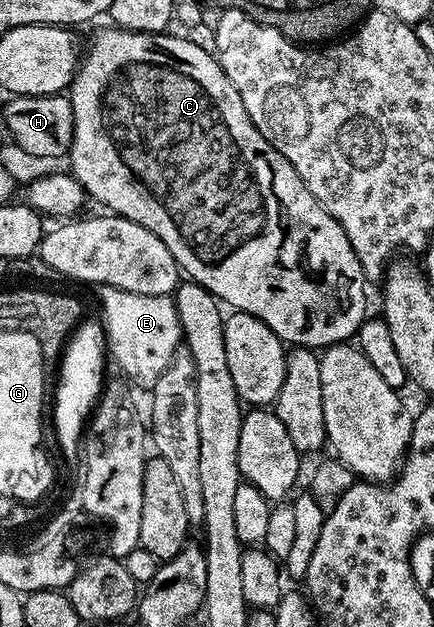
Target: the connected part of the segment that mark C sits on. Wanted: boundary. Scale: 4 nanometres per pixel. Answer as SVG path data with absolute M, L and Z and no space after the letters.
M108 28L99 30L93 37L93 46L86 53L84 50L73 75L73 82L67 90L73 108L73 141L69 145L67 162L69 161L68 168L74 179L85 188L86 194L92 200L94 197L99 204L106 205L110 214L125 217L159 235L159 239L167 243L171 255L177 260L178 269L186 278L202 285L218 302L226 306L229 304L230 310L255 315L264 325L271 327L271 331L276 337L280 337L282 342L293 347L324 351L331 345L340 345L356 338L357 328L367 319L367 282L363 267L343 227L339 227L339 223L319 204L315 195L307 191L295 167L291 167L291 163L287 163L287 159L283 159L283 155L279 155L279 151L275 151L275 147L271 147L267 139L263 139L255 123L251 123L251 115L247 115L247 107L243 107L243 99L239 91L235 91L235 83L227 79L216 56L197 47L185 35L172 37L172 32L169 31L132 33L130 29Z

